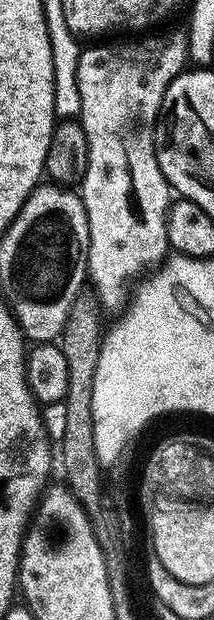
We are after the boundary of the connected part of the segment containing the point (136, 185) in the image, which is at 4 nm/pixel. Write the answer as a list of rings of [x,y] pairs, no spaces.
[[[185,31],[146,35],[150,34],[139,35],[142,36],[139,40],[122,40],[119,44],[83,47],[76,66],[76,86],[79,87],[82,107],[80,123],[88,142],[87,172],[80,183],[90,235],[88,278],[98,296],[98,303],[107,313],[125,309],[136,282],[141,281],[144,274],[155,271],[171,251],[166,219],[170,216],[172,189],[160,170],[155,128],[162,115],[168,86],[187,67],[190,41]]]

